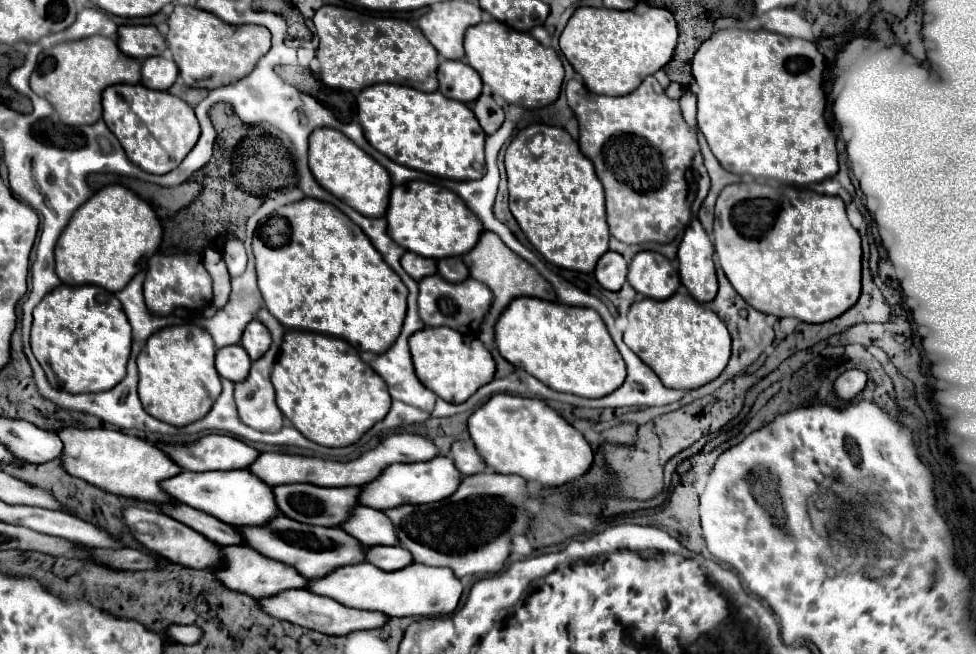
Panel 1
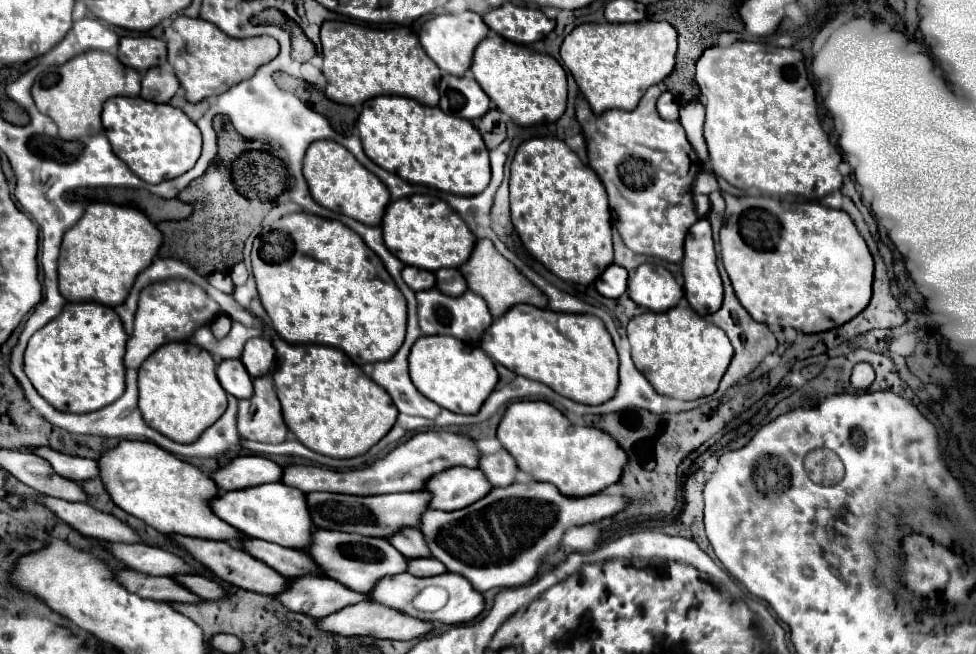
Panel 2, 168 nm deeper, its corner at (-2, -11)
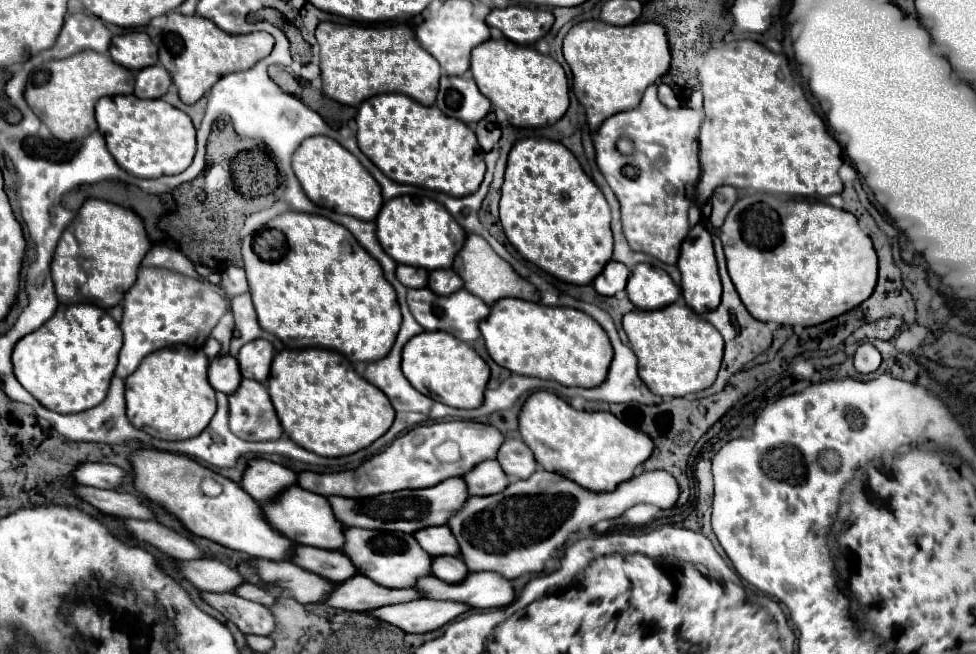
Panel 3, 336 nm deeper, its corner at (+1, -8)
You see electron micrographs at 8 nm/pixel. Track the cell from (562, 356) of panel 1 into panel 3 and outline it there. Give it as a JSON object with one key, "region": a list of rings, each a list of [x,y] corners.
{"region":[[[503,298],[491,306],[491,314],[479,324],[481,336],[485,340],[489,356],[503,368],[515,374],[555,380],[563,386],[595,388],[605,380],[605,372],[613,360],[613,346],[605,336],[605,330],[585,312],[575,308],[553,308],[533,302],[523,302],[519,298]]]}

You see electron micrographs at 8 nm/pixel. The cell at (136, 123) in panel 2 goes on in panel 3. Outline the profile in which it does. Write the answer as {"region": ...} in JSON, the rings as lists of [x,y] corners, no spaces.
{"region":[[[105,96],[95,106],[95,118],[99,124],[99,130],[107,142],[107,150],[115,158],[115,162],[129,174],[137,178],[159,178],[169,174],[183,172],[193,156],[195,156],[195,128],[189,120],[189,116],[165,100],[141,100],[137,96]]]}

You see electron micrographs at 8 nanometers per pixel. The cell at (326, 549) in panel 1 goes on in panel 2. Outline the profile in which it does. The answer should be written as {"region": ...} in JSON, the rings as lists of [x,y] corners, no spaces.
{"region":[[[318,529],[312,541],[312,547],[306,551],[312,551],[312,559],[324,567],[324,575],[330,579],[340,579],[340,583],[348,583],[354,591],[372,591],[374,585],[388,575],[398,575],[408,569],[408,557],[404,557],[394,545],[390,545],[388,539],[380,537],[364,537],[356,533],[344,533],[344,531],[328,531]]]}

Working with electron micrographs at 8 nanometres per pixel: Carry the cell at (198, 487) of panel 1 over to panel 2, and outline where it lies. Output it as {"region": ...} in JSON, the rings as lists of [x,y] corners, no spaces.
{"region":[[[266,483],[260,487],[250,487],[248,491],[220,493],[220,497],[212,501],[212,509],[216,509],[216,515],[220,515],[220,519],[232,523],[234,527],[240,527],[240,531],[244,531],[248,537],[300,549],[312,545],[314,523],[306,505],[306,493],[290,485]]]}

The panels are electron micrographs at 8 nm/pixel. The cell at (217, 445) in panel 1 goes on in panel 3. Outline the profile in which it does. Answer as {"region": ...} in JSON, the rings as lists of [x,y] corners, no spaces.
{"region":[[[251,458],[241,478],[241,488],[255,500],[273,500],[283,488],[297,482],[297,474],[289,468],[265,458]]]}

